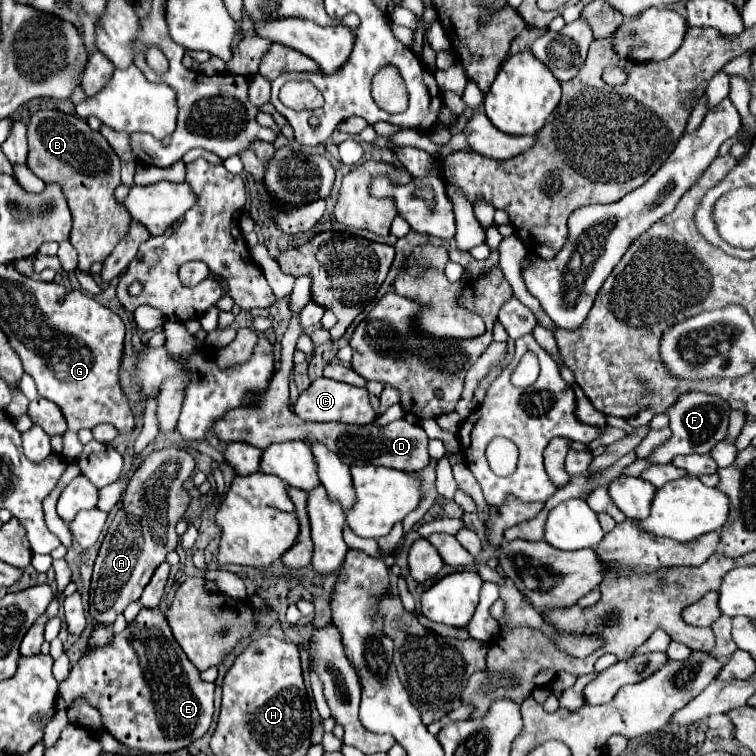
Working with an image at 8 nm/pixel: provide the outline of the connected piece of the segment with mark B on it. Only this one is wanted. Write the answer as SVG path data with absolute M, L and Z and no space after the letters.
M39 110L27 126L29 136L29 170L45 184L59 184L73 214L71 244L79 252L77 268L89 274L93 262L103 262L117 242L127 234L129 214L115 200L113 192L121 184L121 162L109 142L87 126L85 120L57 110Z

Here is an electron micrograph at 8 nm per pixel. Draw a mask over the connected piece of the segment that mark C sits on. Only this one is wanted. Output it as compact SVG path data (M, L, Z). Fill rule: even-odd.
M317 378L311 382L311 386L299 394L299 400L295 402L293 410L313 422L347 422L347 424L365 424L375 420L375 410L369 404L369 394L365 388L349 386L345 382L329 380L329 378Z

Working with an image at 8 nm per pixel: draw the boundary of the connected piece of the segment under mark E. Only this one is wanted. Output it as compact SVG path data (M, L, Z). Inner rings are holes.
M145 608L107 646L95 646L83 654L71 668L71 674L59 682L59 694L67 708L77 698L83 698L101 712L105 730L111 736L127 748L153 754L189 746L209 730L213 720L213 690L215 684L201 680L197 666L173 638L163 612Z

